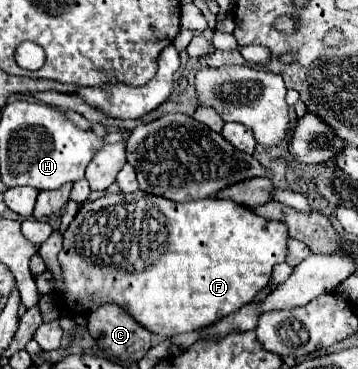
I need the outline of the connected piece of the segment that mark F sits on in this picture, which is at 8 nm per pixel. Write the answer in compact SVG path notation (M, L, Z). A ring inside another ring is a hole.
M133 192L133 194L107 194L99 200L93 202L85 202L75 220L71 222L71 226L65 230L63 234L63 250L59 252L59 264L63 268L63 280L65 280L65 288L67 292L63 294L63 306L67 308L67 312L77 312L77 314L89 314L93 310L97 310L101 304L113 302L119 304L121 308L125 308L127 312L131 312L131 316L135 320L139 320L145 328L149 328L149 332L159 334L159 336L173 336L173 334L181 334L181 332L193 332L199 328L205 328L225 316L229 316L231 312L239 310L241 306L249 304L255 294L259 290L263 290L271 278L271 270L277 262L285 262L287 258L287 226L283 222L277 220L265 220L263 216L255 214L253 210L235 204L233 200L219 200L219 198L203 198L203 200L191 200L185 204L177 204L171 200L165 200L161 196L153 196L153 194L145 194L145 192Z

